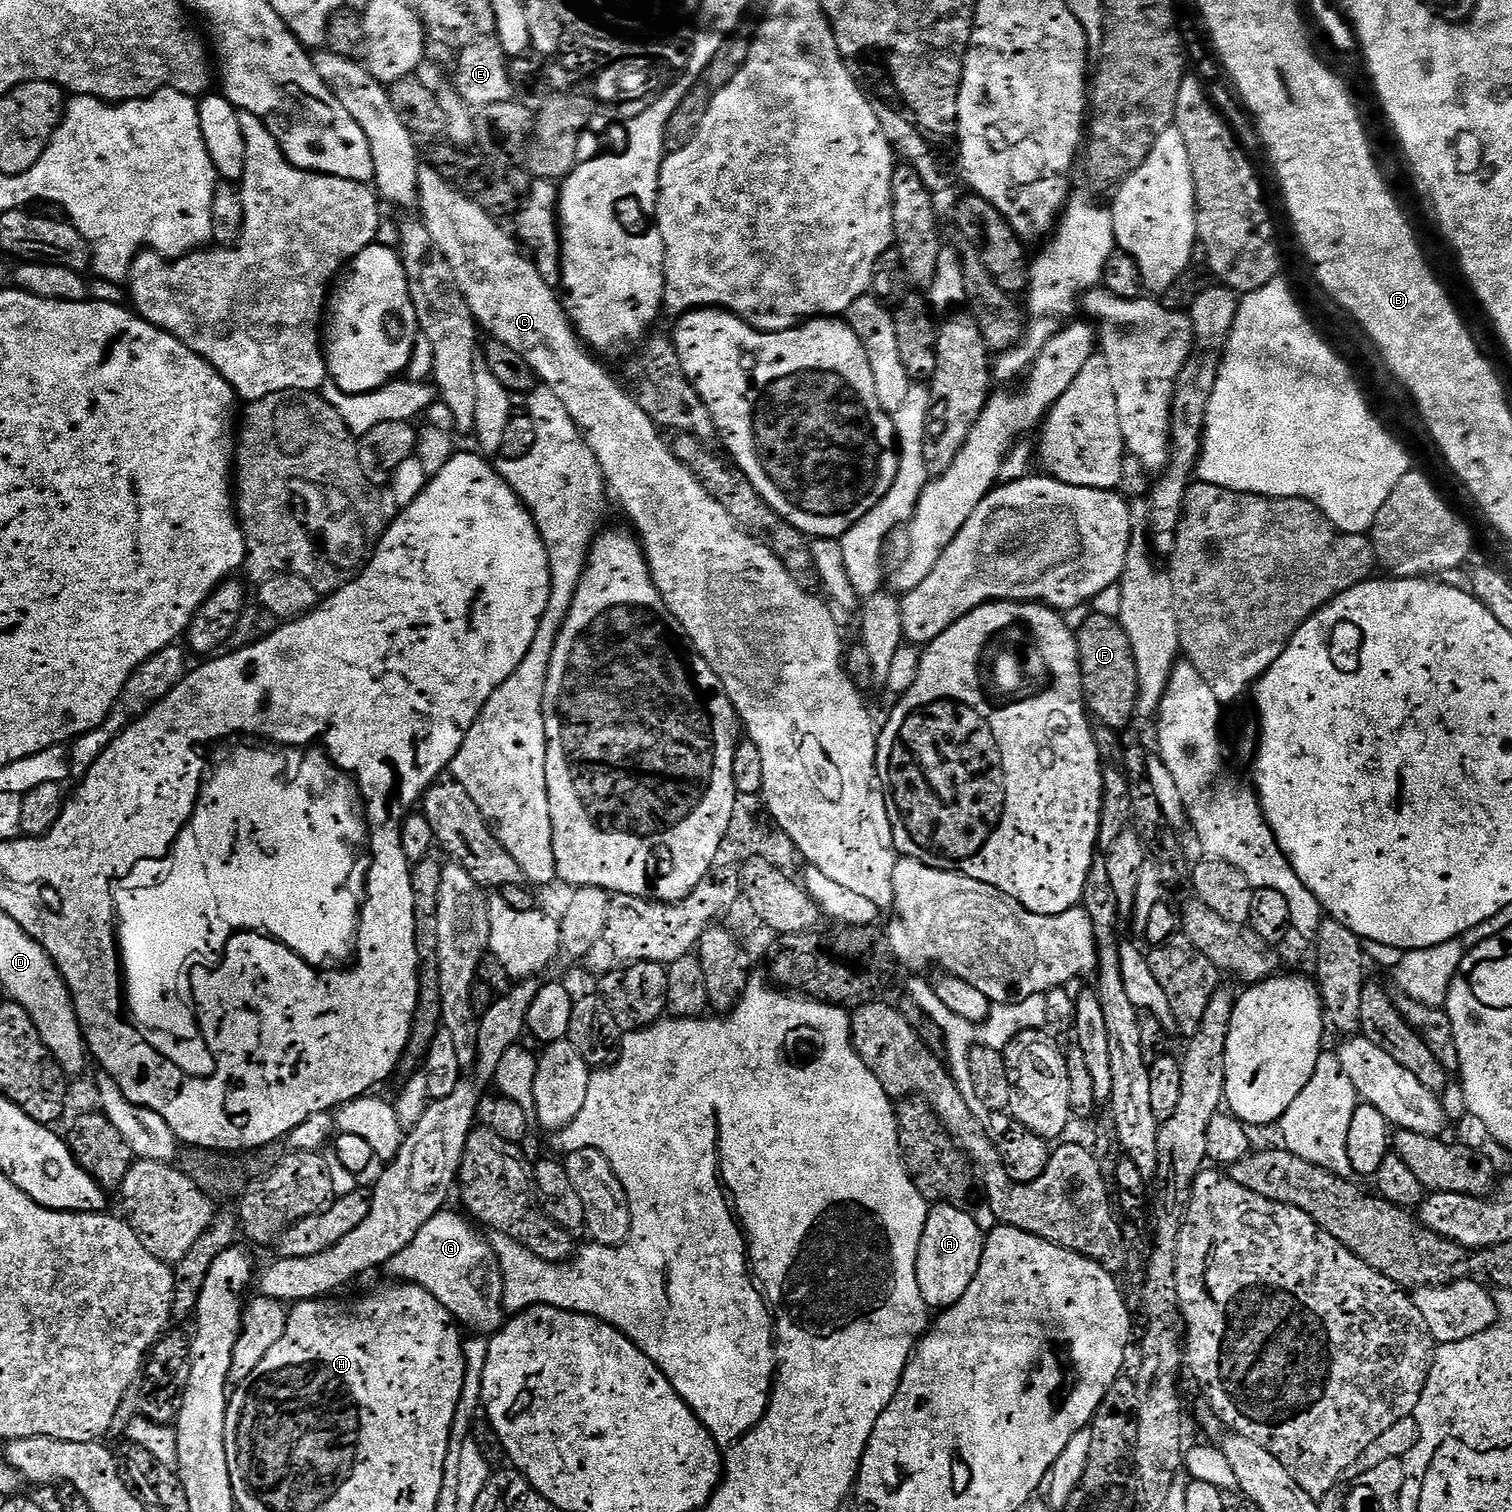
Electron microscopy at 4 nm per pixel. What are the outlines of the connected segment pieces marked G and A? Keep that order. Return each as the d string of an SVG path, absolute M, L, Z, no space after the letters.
M445 1210L439 1212L434 1218L430 1218L430 1222L426 1222L426 1226L422 1226L422 1230L418 1230L418 1234L414 1234L414 1242L410 1242L410 1246L406 1246L396 1256L387 1261L386 1270L390 1275L396 1276L392 1278L397 1281L422 1286L430 1295L438 1298L438 1302L442 1302L442 1306L446 1306L446 1310L453 1320L459 1322L465 1329L468 1327L473 1328L476 1332L492 1334L506 1320L506 1312L502 1307L504 1302L504 1278L500 1275L500 1262L493 1245L491 1243L488 1245L471 1228L473 1225L463 1215L461 1216L456 1212L451 1212L451 1210Z
M937 1203L929 1209L916 1255L916 1277L919 1290L928 1306L943 1310L956 1304L973 1281L981 1260L983 1235L977 1222L965 1209L952 1204Z

